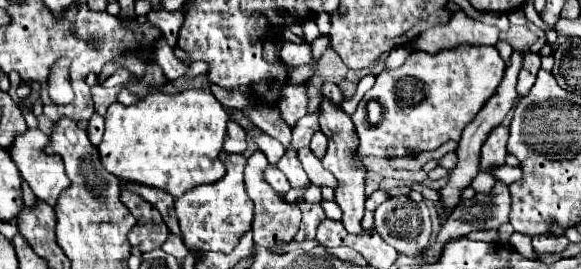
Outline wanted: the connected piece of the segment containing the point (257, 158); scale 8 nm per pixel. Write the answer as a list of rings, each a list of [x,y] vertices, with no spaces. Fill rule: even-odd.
[[[255,150],[249,158],[247,158],[247,166],[244,170],[244,183],[247,188],[247,194],[249,198],[255,202],[255,220],[253,220],[253,240],[257,246],[263,246],[263,248],[273,248],[273,242],[275,240],[283,240],[283,242],[289,242],[293,240],[295,232],[299,230],[299,222],[301,222],[301,210],[297,204],[289,206],[285,204],[285,200],[281,200],[275,190],[267,184],[265,180],[265,170],[269,168],[269,162],[265,158],[265,154],[261,150]],[[261,236],[271,236],[273,240],[269,238],[261,238]],[[277,236],[277,238],[275,238]]]

